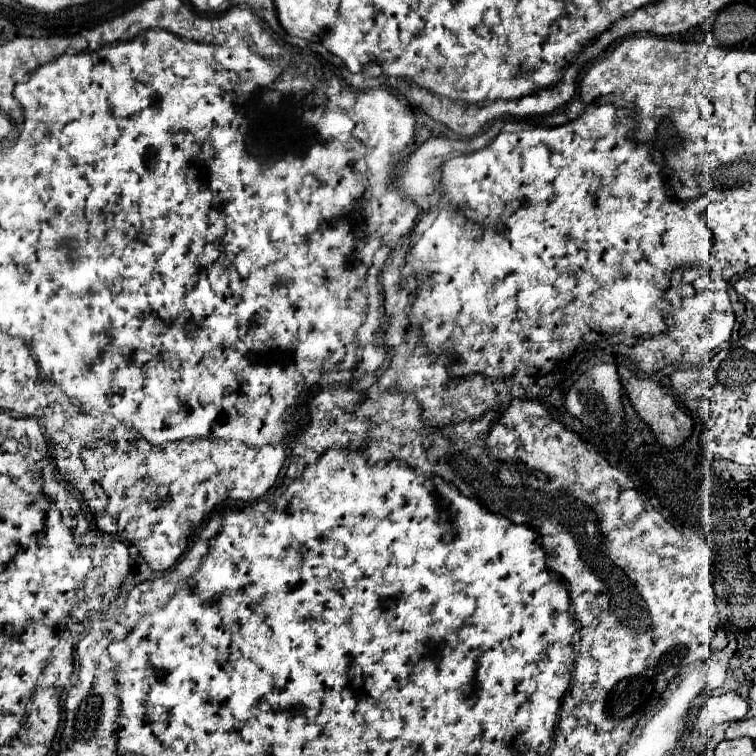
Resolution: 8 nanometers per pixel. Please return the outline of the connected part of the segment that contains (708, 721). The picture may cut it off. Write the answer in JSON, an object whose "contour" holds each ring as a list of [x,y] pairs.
{"contour":[[[727,692],[721,696],[711,696],[697,716],[695,728],[699,732],[707,732],[709,728],[725,722],[737,722],[747,716],[747,700],[743,700],[737,692]]]}

